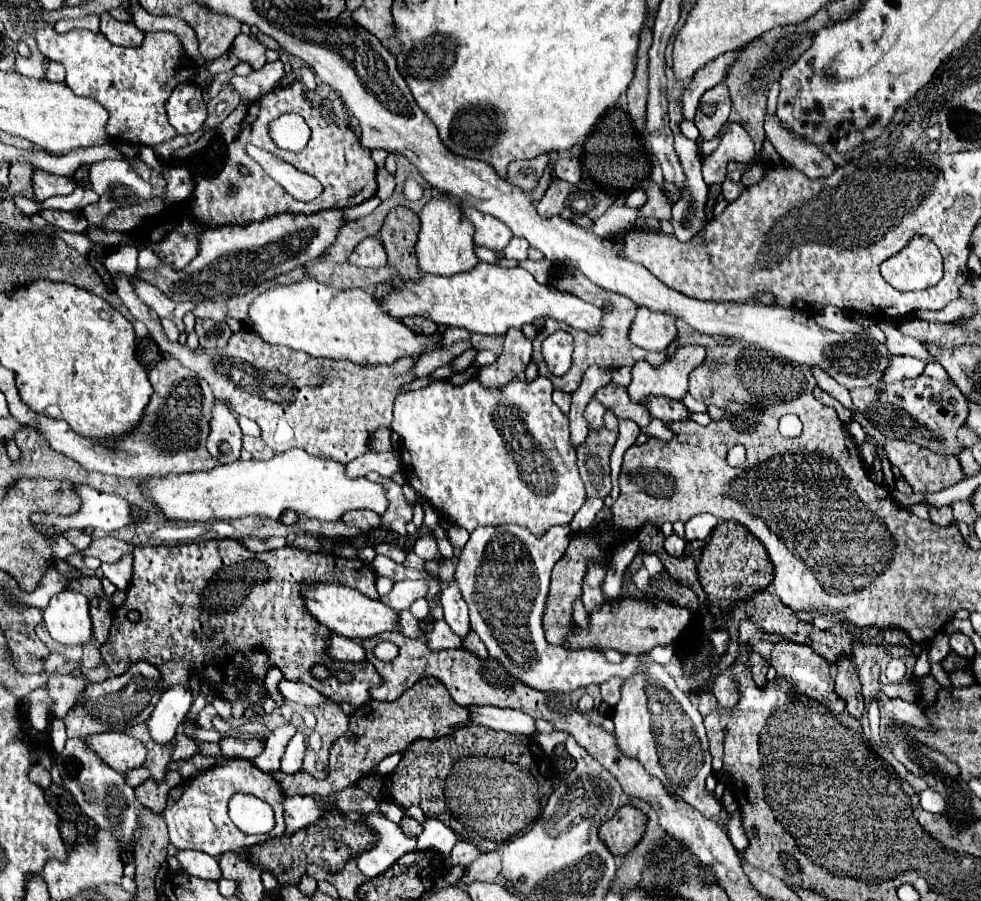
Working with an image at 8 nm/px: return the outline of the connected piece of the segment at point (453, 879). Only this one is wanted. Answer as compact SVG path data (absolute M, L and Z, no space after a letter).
M452 866L449 871L443 875L443 879L450 885L456 885L459 883L466 871L466 867Z

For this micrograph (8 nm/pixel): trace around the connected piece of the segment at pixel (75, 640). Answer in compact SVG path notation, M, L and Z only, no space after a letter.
M75 589L53 595L45 609L45 625L55 641L65 645L85 645L93 635L89 599Z

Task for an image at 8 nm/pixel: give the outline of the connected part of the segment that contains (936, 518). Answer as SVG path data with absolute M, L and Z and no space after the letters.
M929 507L929 513L931 513L931 521L937 523L937 525L951 525L953 523L953 513L951 513L951 507Z

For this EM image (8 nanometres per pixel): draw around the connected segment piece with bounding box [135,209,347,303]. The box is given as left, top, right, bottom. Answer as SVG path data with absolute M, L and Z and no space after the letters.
M329 209L313 215L281 213L247 227L223 225L205 229L203 233L199 233L199 253L185 269L173 269L161 263L155 269L137 269L135 277L141 277L141 281L155 285L173 301L229 301L237 295L249 293L267 279L289 273L291 269L321 257L325 249L333 245L337 233L345 223L347 221L341 209Z

